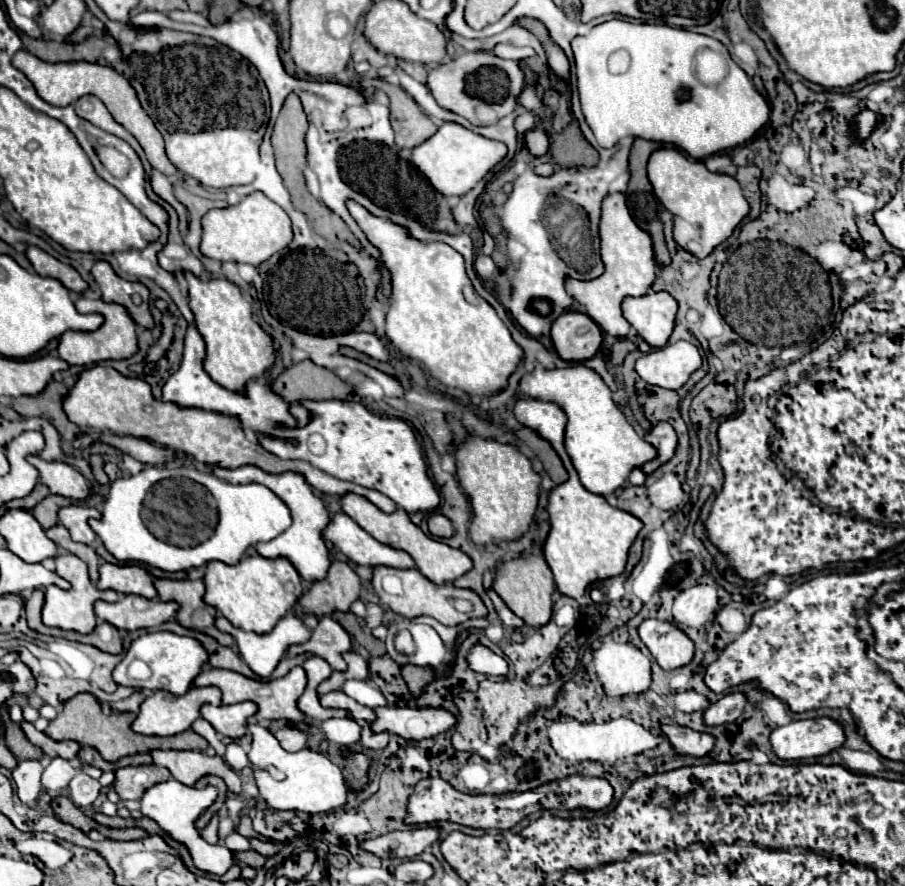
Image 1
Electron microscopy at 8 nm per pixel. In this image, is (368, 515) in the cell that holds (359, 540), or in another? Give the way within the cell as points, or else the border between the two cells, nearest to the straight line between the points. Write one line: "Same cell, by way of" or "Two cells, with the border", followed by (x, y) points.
Two cells, with the border (341, 511), (350, 516), (362, 530), (368, 532), (378, 542), (391, 546), (396, 550), (407, 552), (414, 559), (415, 567)

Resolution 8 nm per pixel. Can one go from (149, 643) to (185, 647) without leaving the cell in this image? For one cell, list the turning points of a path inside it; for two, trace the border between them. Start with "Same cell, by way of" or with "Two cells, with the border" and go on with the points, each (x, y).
Same cell, by way of (167, 646)

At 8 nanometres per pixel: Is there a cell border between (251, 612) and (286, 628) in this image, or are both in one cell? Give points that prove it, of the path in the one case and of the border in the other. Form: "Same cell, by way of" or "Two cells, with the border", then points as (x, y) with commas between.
Two cells, with the border (247, 632), (267, 634), (273, 630), (273, 627), (280, 621), (280, 618), (283, 618), (289, 611), (294, 611)

